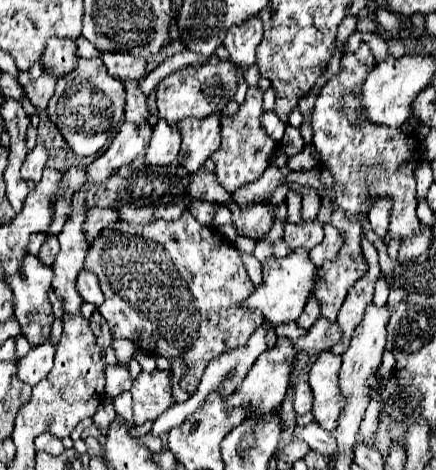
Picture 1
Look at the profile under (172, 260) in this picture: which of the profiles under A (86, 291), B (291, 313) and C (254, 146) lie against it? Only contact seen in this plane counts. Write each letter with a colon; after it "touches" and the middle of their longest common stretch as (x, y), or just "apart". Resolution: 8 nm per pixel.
A: touches (98, 283)
B: touches (252, 310)
C: apart

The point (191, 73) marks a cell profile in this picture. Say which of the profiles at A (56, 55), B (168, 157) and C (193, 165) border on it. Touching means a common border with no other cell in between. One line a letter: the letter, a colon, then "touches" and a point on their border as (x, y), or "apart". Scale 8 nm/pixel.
A: apart
B: touches (167, 121)
C: touches (200, 118)

